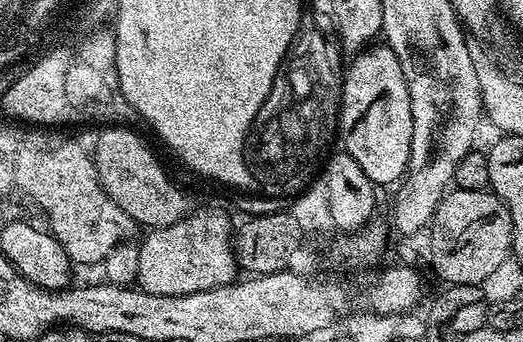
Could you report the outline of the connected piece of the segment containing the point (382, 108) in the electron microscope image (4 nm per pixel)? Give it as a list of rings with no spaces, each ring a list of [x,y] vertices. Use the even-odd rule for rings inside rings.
[[[381,46],[382,48],[367,47],[365,50],[357,53],[353,57],[354,60],[350,64],[350,69],[345,69],[342,78],[342,114],[340,117],[340,144],[341,147],[352,158],[356,158],[356,162],[360,165],[360,170],[364,170],[364,174],[368,174],[368,178],[376,186],[382,184],[390,184],[401,181],[405,177],[410,166],[410,147],[412,146],[412,106],[410,105],[410,95],[408,94],[408,86],[404,78],[404,70],[400,70],[400,62],[396,58],[396,54],[389,46]]]

